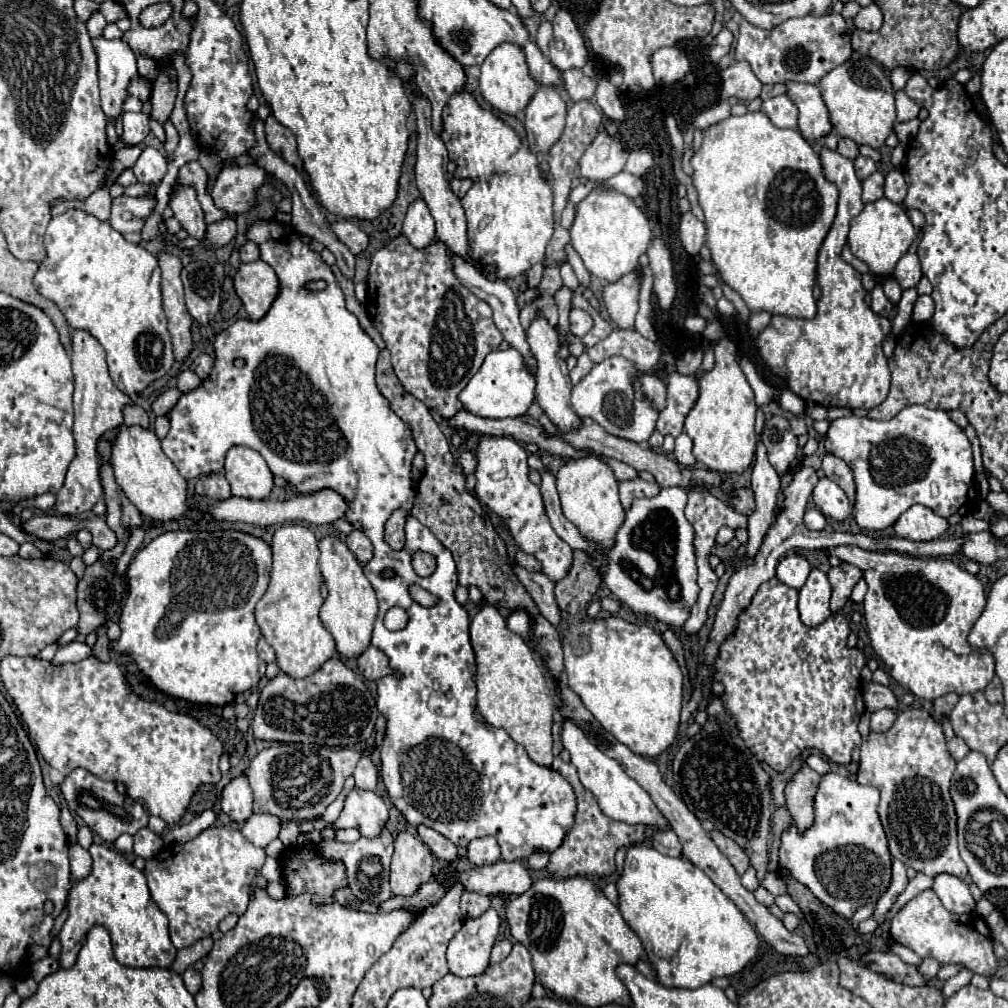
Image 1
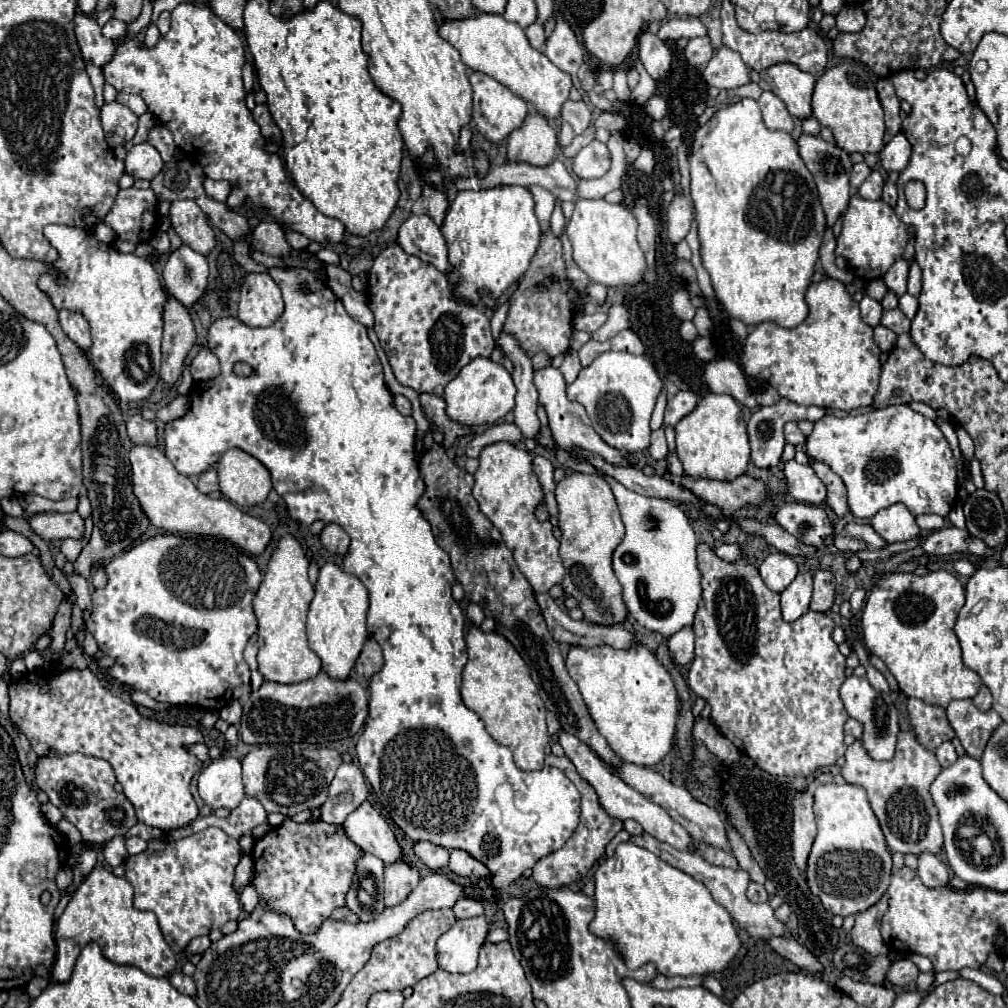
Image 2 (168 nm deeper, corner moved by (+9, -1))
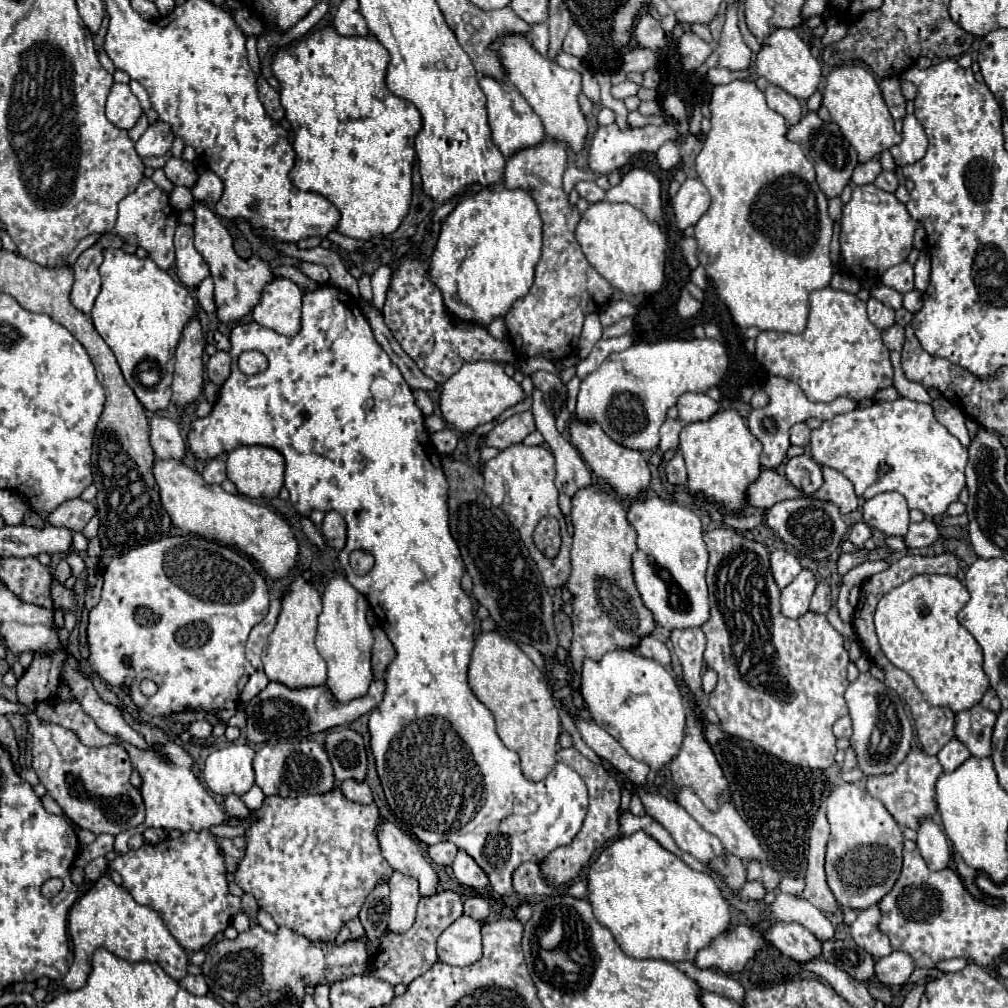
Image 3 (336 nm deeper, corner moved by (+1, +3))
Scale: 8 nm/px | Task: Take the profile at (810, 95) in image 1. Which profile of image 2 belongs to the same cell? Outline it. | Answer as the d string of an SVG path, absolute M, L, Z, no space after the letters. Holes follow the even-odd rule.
M793 64L771 66L771 68L763 70L759 76L761 76L759 86L763 90L769 90L775 96L779 96L785 102L785 106L793 118L805 120L813 114L811 112L811 94L813 94L813 86L817 80L815 76L801 72Z

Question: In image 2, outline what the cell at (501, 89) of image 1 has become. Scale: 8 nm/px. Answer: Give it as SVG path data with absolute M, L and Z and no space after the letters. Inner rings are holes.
M473 72L469 76L471 88L473 88L473 120L477 124L477 130L491 142L503 142L515 128L519 128L529 112L529 106L523 98L513 94L505 84L497 82L491 76L485 76L483 72Z

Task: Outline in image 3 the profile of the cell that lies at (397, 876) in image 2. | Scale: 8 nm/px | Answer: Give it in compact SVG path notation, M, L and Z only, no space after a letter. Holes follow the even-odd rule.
M393 872L389 880L389 900L391 900L391 916L389 916L389 930L391 932L407 932L415 922L415 910L419 902L419 884L411 880L411 876L403 876L401 872Z

